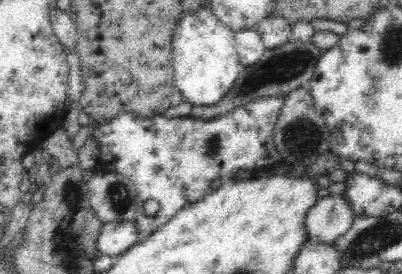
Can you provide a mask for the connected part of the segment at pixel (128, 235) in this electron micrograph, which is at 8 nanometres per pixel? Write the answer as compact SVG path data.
M134 221L103 223L98 232L96 248L113 258L126 252L138 240L138 229Z

